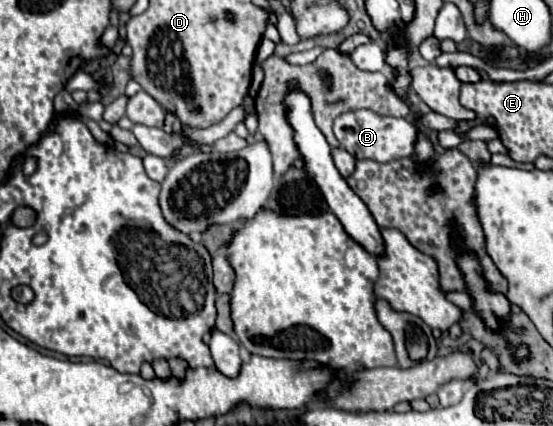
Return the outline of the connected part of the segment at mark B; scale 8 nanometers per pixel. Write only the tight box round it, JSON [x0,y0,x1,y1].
[334,110,418,162]

